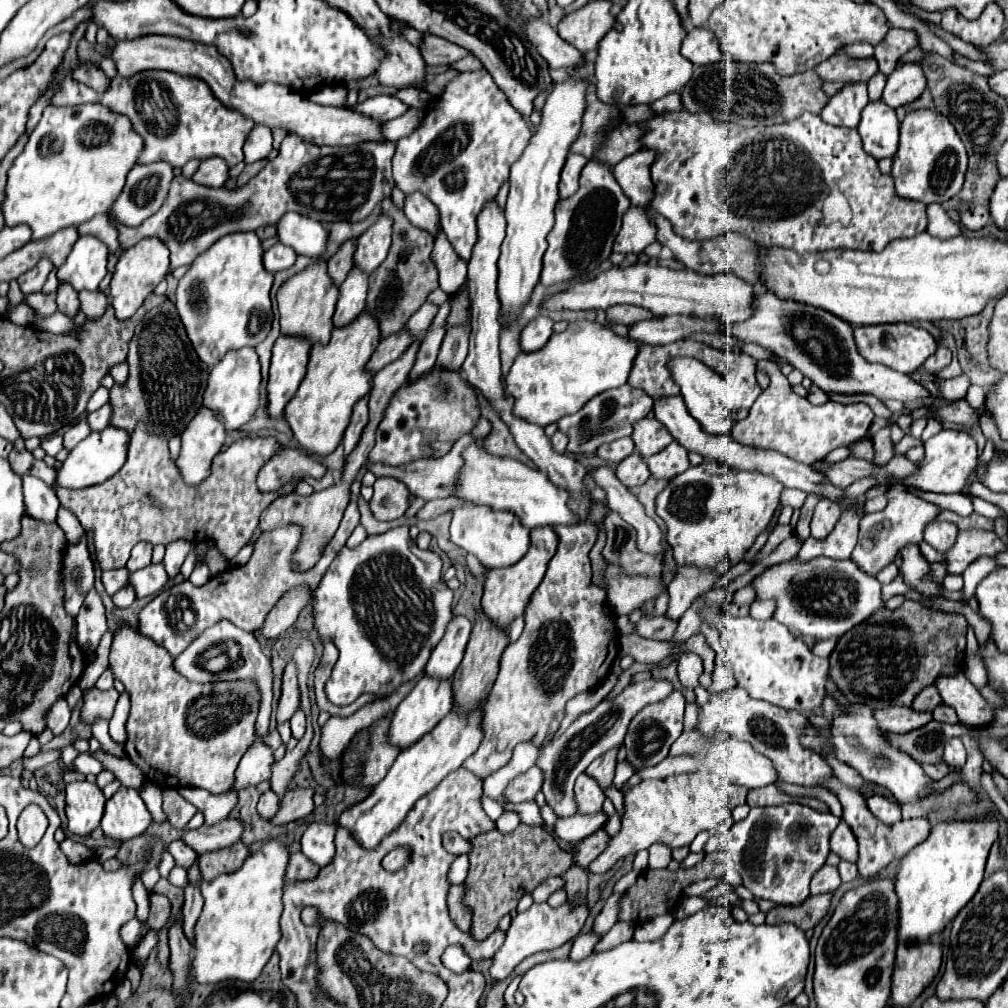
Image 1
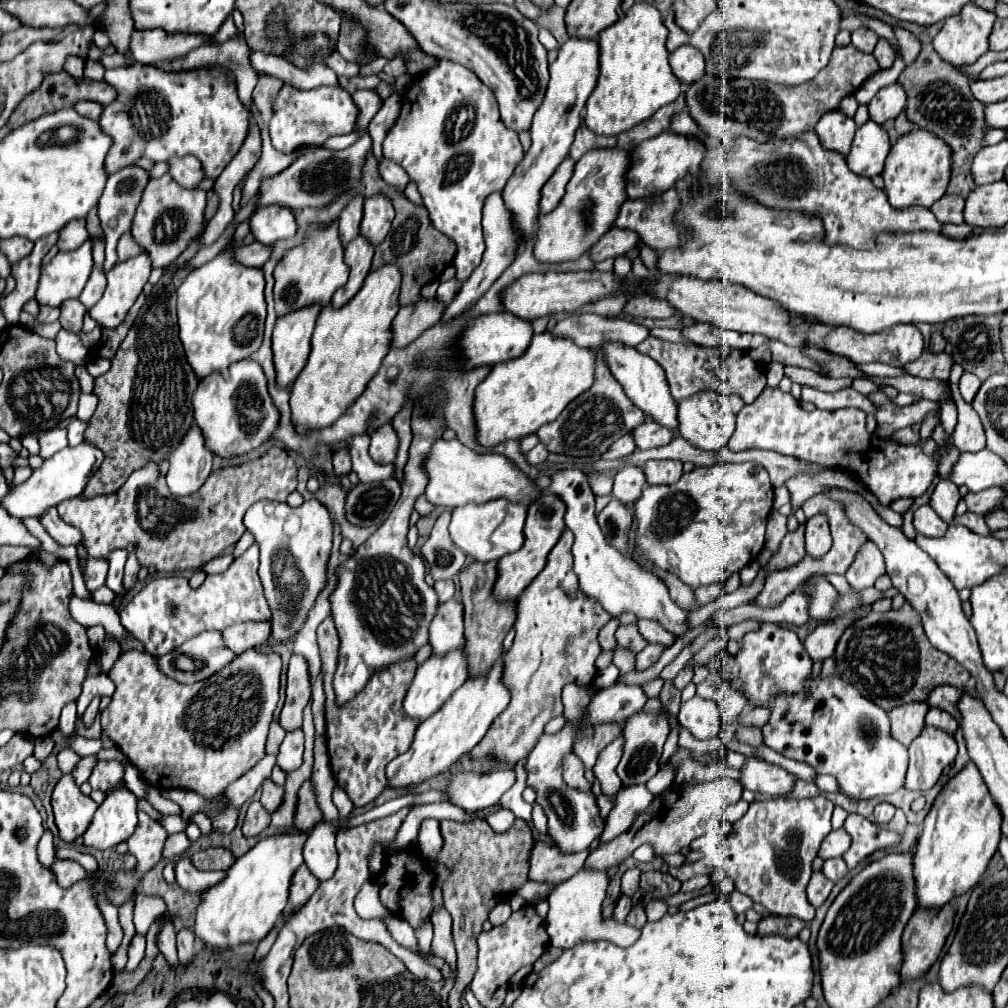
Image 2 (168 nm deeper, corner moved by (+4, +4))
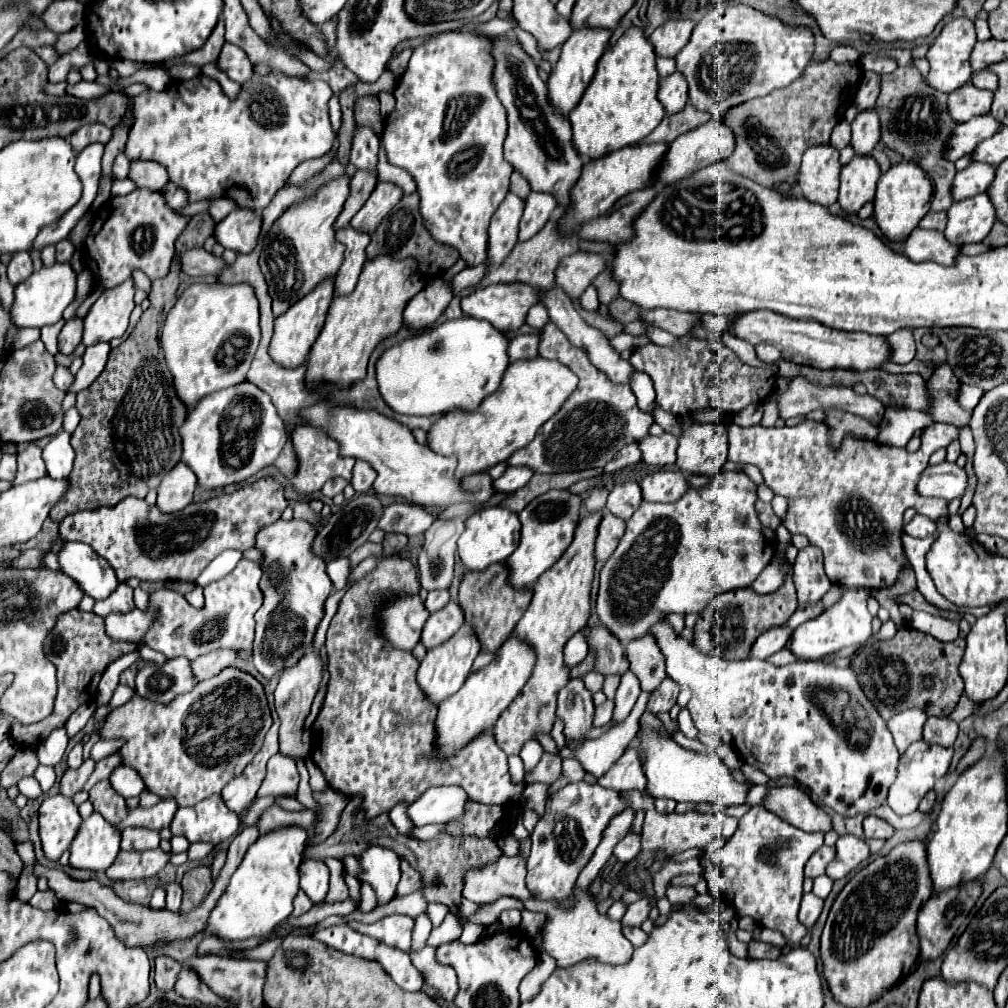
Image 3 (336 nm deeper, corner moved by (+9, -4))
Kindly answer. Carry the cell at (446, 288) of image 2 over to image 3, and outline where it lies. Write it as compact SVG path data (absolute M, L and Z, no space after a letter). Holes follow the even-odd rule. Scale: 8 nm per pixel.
M480 263L476 267L466 267L464 271L460 271L454 279L452 279L452 289L454 293L466 289L466 287L472 287L472 285L478 285L480 279L488 273L488 263Z

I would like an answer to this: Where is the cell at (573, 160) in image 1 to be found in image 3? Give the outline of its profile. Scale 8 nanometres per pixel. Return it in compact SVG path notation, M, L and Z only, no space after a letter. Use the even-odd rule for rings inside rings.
M530 193L526 199L526 209L520 219L518 241L528 241L534 237L550 219L556 209L556 201L548 193Z

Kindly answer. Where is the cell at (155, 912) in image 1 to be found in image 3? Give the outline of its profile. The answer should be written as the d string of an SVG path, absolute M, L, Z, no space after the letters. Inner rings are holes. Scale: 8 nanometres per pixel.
M158 957L154 961L154 983L160 991L170 991L174 989L174 983L176 983L176 977L182 969L180 963L176 963L174 959L170 957Z

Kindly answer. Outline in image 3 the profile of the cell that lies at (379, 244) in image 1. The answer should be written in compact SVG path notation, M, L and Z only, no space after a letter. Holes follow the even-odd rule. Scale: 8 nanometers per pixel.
M378 181L376 189L364 203L364 207L352 217L352 227L362 229L366 233L374 233L380 221L390 213L390 209L400 201L404 191L388 181Z

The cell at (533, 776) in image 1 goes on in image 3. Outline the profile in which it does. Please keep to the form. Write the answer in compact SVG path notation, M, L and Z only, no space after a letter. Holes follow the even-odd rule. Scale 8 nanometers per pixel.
M432 787L408 805L408 817L416 827L430 823L448 823L464 813L468 795L462 787Z

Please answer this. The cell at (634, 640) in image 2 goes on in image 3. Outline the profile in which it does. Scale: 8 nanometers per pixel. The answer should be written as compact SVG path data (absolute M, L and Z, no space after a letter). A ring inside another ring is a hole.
M602 625L584 629L588 649L596 653L594 671L602 675L624 675L628 671L628 657L622 643Z

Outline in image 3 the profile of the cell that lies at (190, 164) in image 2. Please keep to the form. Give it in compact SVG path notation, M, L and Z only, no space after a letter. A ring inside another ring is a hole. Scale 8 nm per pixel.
M132 161L128 179L132 179L136 183L136 187L162 191L164 185L168 183L168 173L156 161Z

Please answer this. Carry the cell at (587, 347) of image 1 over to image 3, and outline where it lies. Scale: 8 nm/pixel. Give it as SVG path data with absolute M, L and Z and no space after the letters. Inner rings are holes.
M536 357L532 361L514 361L504 373L500 389L486 397L472 413L442 415L426 433L428 449L438 455L456 457L458 467L454 479L462 481L468 475L488 471L506 461L514 451L528 445L536 431L562 407L568 395L576 389L576 375L558 361Z

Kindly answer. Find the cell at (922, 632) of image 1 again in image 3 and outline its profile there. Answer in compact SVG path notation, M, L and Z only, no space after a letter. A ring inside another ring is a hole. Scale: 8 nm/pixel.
M904 627L890 641L864 643L862 651L852 659L852 669L856 671L866 697L886 721L896 713L912 707L924 709L930 717L948 717L964 693L964 683L958 675L964 647L964 639L956 639L954 643L940 643L926 633ZM926 675L936 677L932 689L922 689L920 685L920 679Z

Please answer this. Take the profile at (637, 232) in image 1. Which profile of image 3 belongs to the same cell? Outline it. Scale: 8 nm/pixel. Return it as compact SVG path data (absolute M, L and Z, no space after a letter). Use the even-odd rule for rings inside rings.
M578 251L560 261L556 269L556 285L562 287L570 299L576 299L604 269L606 269L606 259L602 255Z

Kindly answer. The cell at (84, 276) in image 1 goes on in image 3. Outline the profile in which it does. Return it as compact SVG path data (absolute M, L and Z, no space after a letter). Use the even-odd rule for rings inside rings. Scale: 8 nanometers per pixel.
M54 263L52 267L42 267L32 273L24 283L14 287L14 303L10 307L10 319L16 327L36 327L52 325L62 319L64 309L72 303L76 295L76 273L70 263Z

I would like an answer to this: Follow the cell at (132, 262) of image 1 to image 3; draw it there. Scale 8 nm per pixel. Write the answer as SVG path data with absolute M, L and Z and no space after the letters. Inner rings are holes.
M124 281L112 289L106 289L98 301L90 307L84 317L84 337L82 345L90 347L100 341L110 341L122 337L128 327L128 317L134 309L134 283Z

